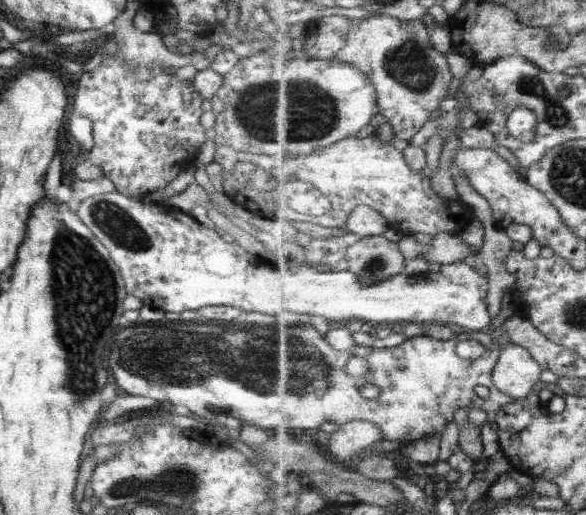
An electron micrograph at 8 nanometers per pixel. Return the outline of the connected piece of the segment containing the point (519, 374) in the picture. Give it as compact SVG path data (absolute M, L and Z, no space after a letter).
M509 343L501 351L492 378L503 393L516 397L515 399L521 402L534 390L543 370L543 366L531 357L527 348Z

